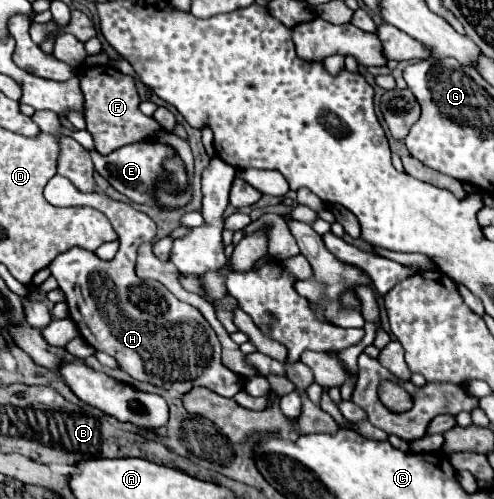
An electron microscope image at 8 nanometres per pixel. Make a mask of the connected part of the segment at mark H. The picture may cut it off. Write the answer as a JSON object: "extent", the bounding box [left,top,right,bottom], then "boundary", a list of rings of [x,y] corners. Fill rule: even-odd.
{"extent":[45,174,245,398],"boundary":[[[59,174],[53,176],[45,186],[45,200],[53,206],[91,206],[99,212],[105,212],[109,216],[109,222],[113,224],[113,230],[119,234],[119,244],[121,246],[119,246],[117,256],[111,262],[103,262],[101,258],[97,258],[89,250],[69,248],[67,252],[59,254],[49,266],[51,274],[59,282],[59,288],[65,292],[71,320],[77,324],[79,334],[93,348],[113,356],[117,360],[119,370],[127,372],[131,378],[135,378],[139,382],[149,382],[149,384],[155,384],[155,386],[165,386],[165,388],[177,390],[179,394],[187,394],[195,386],[205,386],[219,396],[233,398],[237,392],[241,392],[245,388],[245,382],[243,382],[241,376],[223,368],[219,340],[217,340],[213,328],[203,318],[203,314],[197,312],[197,308],[191,308],[189,304],[177,300],[159,282],[155,282],[155,280],[143,282],[143,280],[137,278],[137,274],[135,274],[137,246],[141,242],[151,242],[155,238],[155,222],[147,214],[131,208],[125,202],[113,200],[107,194],[81,192],[71,184],[71,180],[67,180],[65,176],[59,176]]]}

